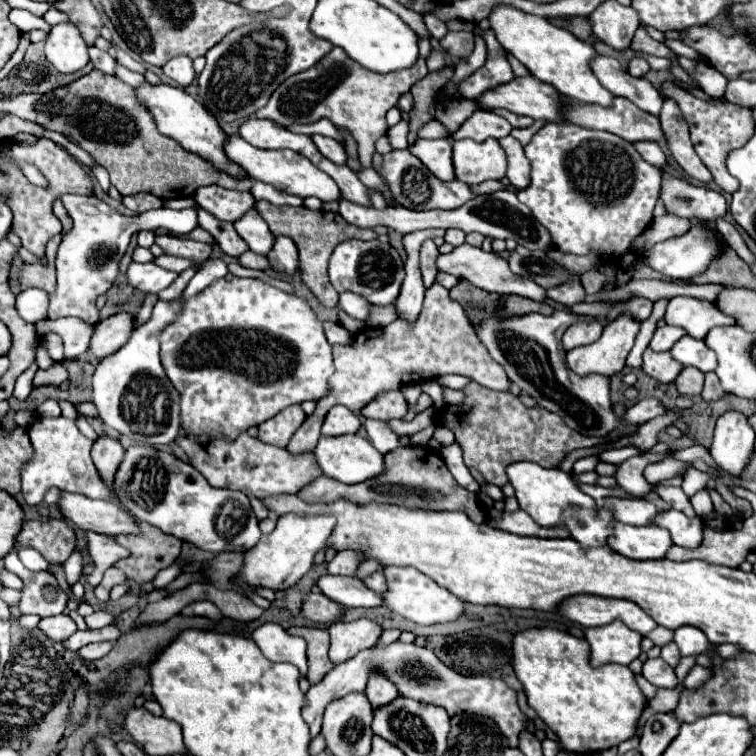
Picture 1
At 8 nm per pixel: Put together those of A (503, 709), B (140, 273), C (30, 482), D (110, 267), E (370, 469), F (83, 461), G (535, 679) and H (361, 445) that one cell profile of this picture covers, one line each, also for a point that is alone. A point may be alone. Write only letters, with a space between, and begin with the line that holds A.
A
B
C F
D
E H
G

